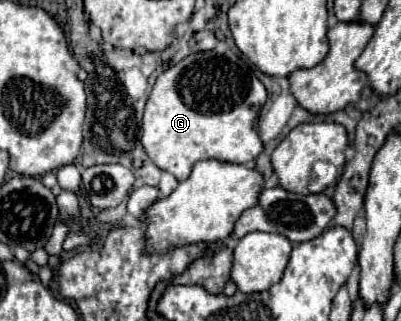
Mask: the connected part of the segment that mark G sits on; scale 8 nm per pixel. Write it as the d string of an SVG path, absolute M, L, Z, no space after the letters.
M220 41L214 49L192 53L178 65L158 75L144 107L142 145L148 157L160 169L172 173L178 181L184 181L190 175L192 165L200 159L216 159L224 163L244 165L248 161L254 161L262 153L262 141L258 137L258 131L254 129L256 125L254 121L258 119L258 113L264 103L266 103L264 85L258 81L248 63L234 55L224 41Z

